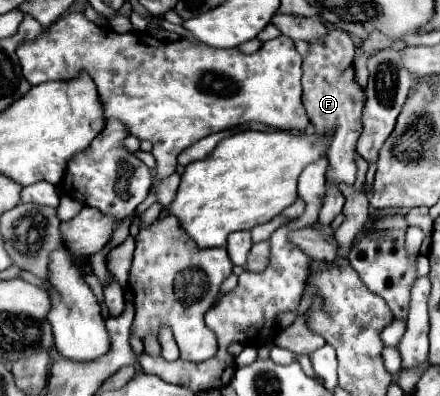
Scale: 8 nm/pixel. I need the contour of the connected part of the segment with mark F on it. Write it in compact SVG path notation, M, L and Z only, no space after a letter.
M330 30L330 34L318 42L310 42L310 54L304 58L304 76L302 76L302 102L308 112L310 124L316 134L328 136L328 172L326 178L334 184L346 182L354 184L356 180L356 140L362 132L362 108L364 108L364 92L354 80L354 42L342 30Z

